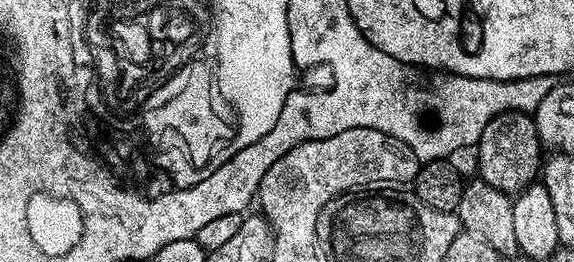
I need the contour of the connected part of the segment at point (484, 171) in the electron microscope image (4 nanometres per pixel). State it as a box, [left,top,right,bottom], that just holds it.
[475,109,543,195]

